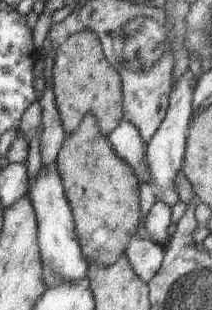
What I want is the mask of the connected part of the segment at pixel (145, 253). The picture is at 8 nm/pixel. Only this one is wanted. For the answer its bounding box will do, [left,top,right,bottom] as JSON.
[125,232,165,283]

